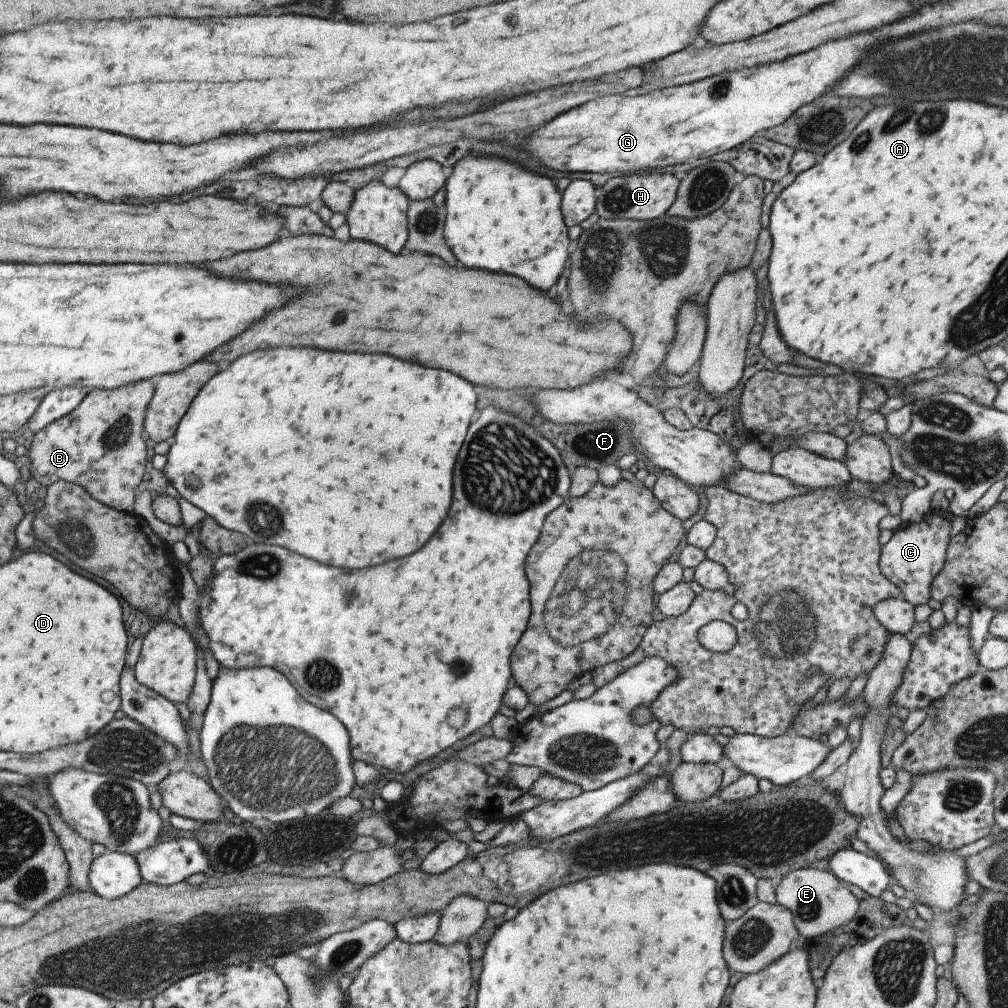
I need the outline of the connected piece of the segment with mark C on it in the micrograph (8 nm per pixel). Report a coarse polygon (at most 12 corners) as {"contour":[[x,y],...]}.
{"contour":[[929,510],[881,549],[881,573],[915,607],[945,563],[953,516]]}

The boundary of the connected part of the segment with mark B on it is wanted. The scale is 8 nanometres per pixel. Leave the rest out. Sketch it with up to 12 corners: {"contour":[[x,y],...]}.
{"contour":[[150,380],[35,434],[32,478],[136,514]]}

